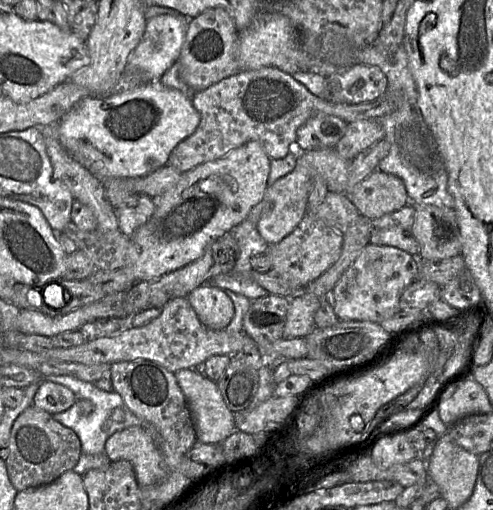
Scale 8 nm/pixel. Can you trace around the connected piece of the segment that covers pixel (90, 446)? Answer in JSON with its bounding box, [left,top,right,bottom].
[45,375,154,455]

